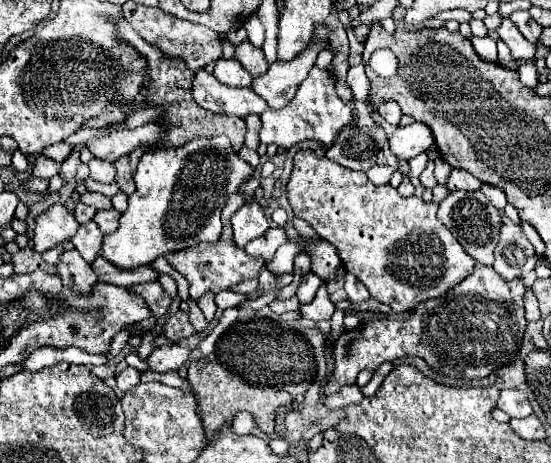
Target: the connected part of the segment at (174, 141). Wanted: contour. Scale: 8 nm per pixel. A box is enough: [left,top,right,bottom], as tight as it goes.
[85,20,245,152]

